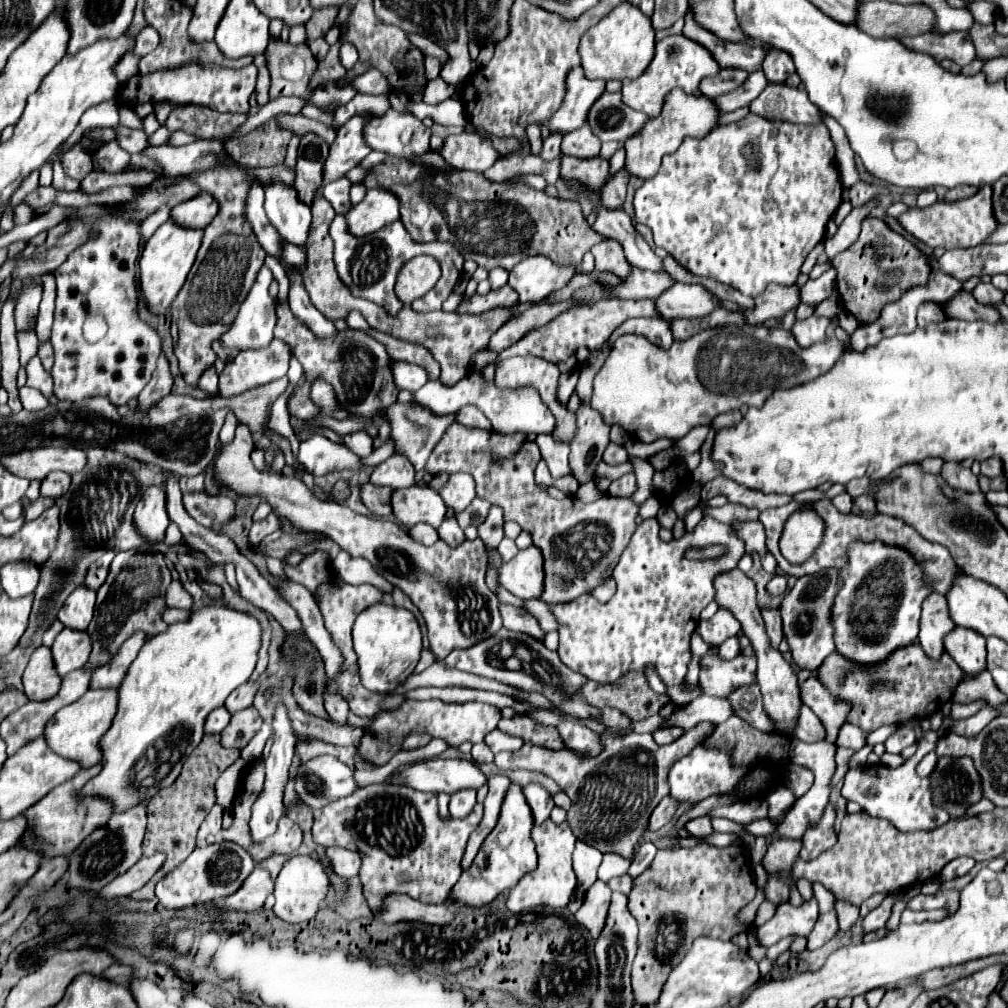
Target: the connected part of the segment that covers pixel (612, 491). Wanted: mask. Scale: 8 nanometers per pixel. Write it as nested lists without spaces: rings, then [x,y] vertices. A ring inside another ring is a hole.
[[[629,473],[629,475],[623,475],[621,479],[613,481],[607,493],[609,493],[611,497],[631,497],[635,491],[637,491],[635,475],[633,475],[633,473]]]

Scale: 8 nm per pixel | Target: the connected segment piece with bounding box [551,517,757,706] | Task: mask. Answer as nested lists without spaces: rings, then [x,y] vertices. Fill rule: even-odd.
[[[703,517],[693,531],[687,531],[681,539],[673,539],[669,543],[659,539],[657,519],[645,519],[637,527],[635,535],[631,537],[631,543],[627,545],[627,549],[623,551],[623,555],[613,569],[612,577],[616,581],[617,590],[611,597],[611,601],[607,601],[605,605],[599,605],[599,601],[595,597],[591,597],[591,593],[585,593],[571,603],[551,607],[551,611],[559,619],[559,651],[557,651],[559,659],[575,673],[581,673],[587,679],[597,681],[597,683],[613,683],[619,677],[623,677],[627,671],[643,671],[645,665],[653,663],[661,675],[661,681],[665,685],[669,685],[671,701],[675,705],[681,706],[689,704],[699,697],[701,692],[703,695],[723,697],[741,685],[753,683],[755,665],[757,665],[755,657],[737,655],[733,661],[721,661],[719,655],[711,649],[700,663],[700,685],[698,683],[693,691],[688,690],[684,685],[687,665],[689,665],[689,657],[691,657],[689,639],[697,627],[699,613],[703,611],[703,607],[707,607],[715,599],[713,581],[717,575],[737,569],[737,563],[744,554],[745,544],[737,537],[737,531],[725,523],[715,521],[713,517]],[[713,543],[731,547],[731,555],[725,555],[715,561],[687,561],[685,559],[687,547],[705,547],[705,545],[713,545]]]

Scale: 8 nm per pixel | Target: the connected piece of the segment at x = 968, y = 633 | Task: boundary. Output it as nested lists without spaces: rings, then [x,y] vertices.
[[[955,627],[945,637],[945,651],[953,657],[953,661],[967,673],[969,677],[977,677],[987,669],[985,665],[985,637],[975,633],[973,629]]]

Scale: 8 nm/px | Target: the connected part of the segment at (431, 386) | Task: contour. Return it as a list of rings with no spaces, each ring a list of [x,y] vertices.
[[[469,373],[463,377],[457,385],[447,387],[441,381],[429,381],[415,393],[417,403],[429,407],[433,413],[455,413],[463,405],[475,405],[489,421],[491,427],[497,433],[527,433],[527,435],[539,435],[539,433],[553,433],[555,429],[555,417],[549,413],[549,407],[541,401],[537,389],[533,387],[521,387],[521,389],[499,389],[495,383],[487,381],[483,373]]]

